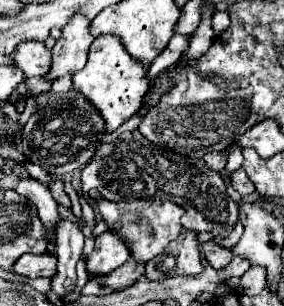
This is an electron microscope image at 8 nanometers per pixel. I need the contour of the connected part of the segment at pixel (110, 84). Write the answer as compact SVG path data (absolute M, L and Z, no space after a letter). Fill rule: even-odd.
M98 36L90 46L84 70L76 72L72 88L78 94L84 94L84 98L88 98L92 106L96 106L96 110L102 114L106 122L106 134L110 134L138 112L142 96L150 88L150 82L146 80L146 70L148 66L142 66L138 60L130 58L130 54L124 52L124 46L116 36Z

